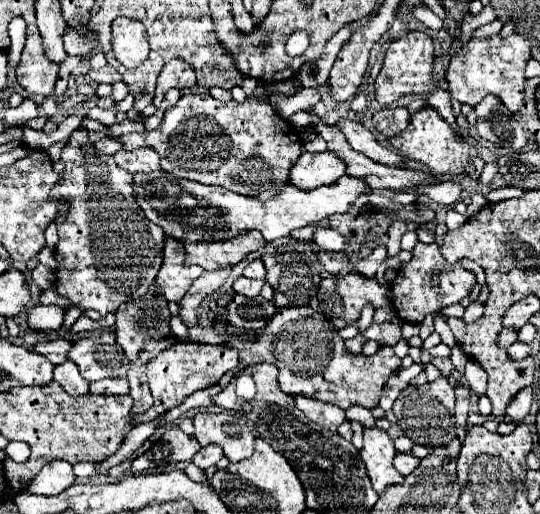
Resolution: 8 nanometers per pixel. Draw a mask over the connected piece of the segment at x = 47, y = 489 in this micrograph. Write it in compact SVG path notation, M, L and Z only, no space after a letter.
M53 460L51 464L43 466L43 470L33 478L33 482L27 486L31 494L43 494L43 496L55 496L63 490L67 490L75 482L73 466L65 460Z

